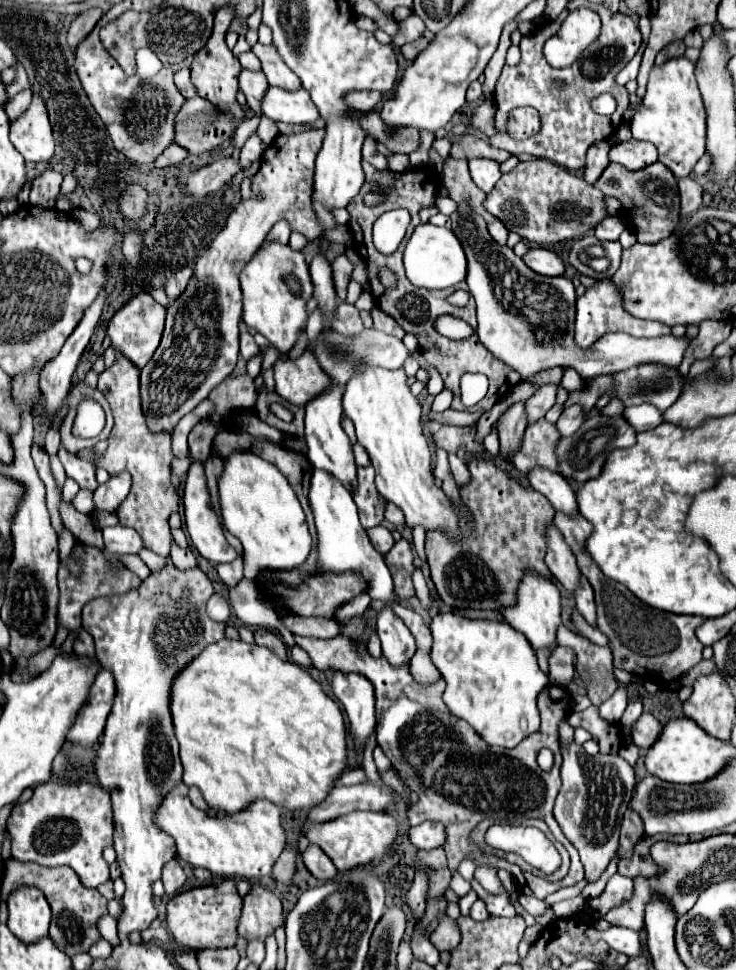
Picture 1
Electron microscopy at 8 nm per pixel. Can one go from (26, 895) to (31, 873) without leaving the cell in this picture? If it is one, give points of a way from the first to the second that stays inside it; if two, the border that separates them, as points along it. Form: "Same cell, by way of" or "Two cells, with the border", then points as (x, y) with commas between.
Two cells, with the border (6, 901), (11, 888), (14, 887), (31, 885), (41, 890), (52, 910), (49, 936)

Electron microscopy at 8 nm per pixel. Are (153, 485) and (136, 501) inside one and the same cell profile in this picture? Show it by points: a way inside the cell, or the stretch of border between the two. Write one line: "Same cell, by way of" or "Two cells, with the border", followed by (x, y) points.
Same cell, by way of (142, 493)

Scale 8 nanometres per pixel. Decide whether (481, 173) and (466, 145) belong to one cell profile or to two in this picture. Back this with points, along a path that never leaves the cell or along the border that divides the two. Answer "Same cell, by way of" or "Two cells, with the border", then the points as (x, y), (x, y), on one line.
Two cells, with the border (468, 161), (471, 161), (473, 158), (482, 158), (496, 160), (500, 163)

